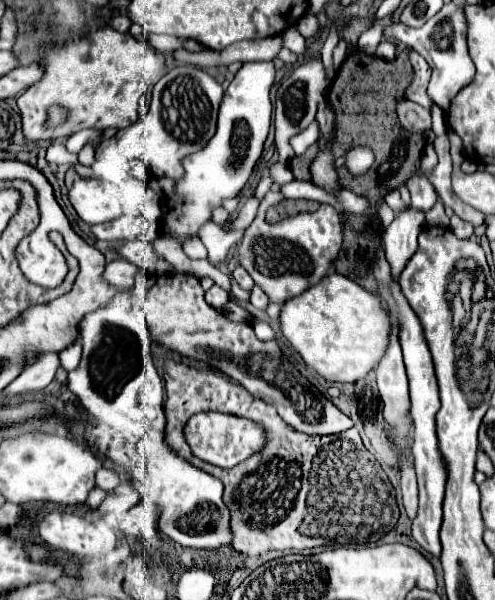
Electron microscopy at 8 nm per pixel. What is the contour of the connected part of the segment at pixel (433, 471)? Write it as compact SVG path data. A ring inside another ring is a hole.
M380 250L378 262L374 266L374 276L380 288L380 296L388 302L390 306L390 316L400 322L400 344L404 352L404 364L406 364L406 374L408 374L408 388L410 388L410 414L414 420L414 462L416 462L416 476L418 476L418 490L420 490L420 508L416 522L412 522L412 536L414 540L432 556L440 556L442 546L440 546L440 524L442 524L442 498L444 498L444 488L446 488L446 466L438 450L438 438L436 438L436 412L440 408L440 398L438 398L438 384L436 384L436 374L432 366L432 356L428 350L428 344L424 340L424 332L420 326L420 320L412 312L410 304L406 302L400 286L392 280L390 276L390 266L384 258L384 252Z

